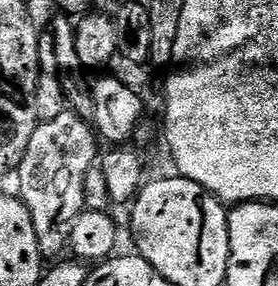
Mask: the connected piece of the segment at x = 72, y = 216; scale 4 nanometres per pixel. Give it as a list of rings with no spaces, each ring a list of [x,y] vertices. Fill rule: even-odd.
[[[64,110],[57,118],[35,125],[33,138],[29,138],[29,146],[17,169],[17,195],[33,218],[37,246],[41,246],[45,258],[59,258],[68,251],[71,227],[85,210],[85,178],[100,159],[99,147],[94,127],[76,112]]]

